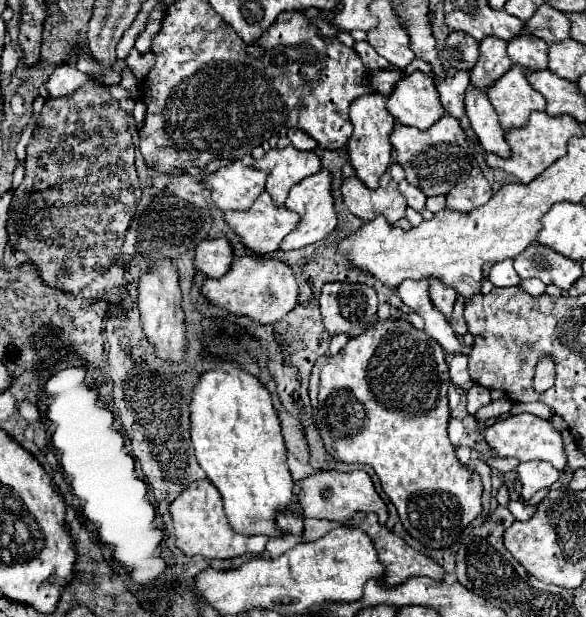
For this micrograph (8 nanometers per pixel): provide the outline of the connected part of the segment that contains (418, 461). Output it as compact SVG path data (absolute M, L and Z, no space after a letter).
M388 320L378 322L376 328L366 330L362 336L350 338L346 348L336 356L318 358L308 388L314 424L326 452L338 462L370 464L380 478L382 490L396 506L402 526L414 540L432 550L450 548L482 512L480 476L458 462L454 446L448 440L448 386L448 366L440 344L404 320Z

